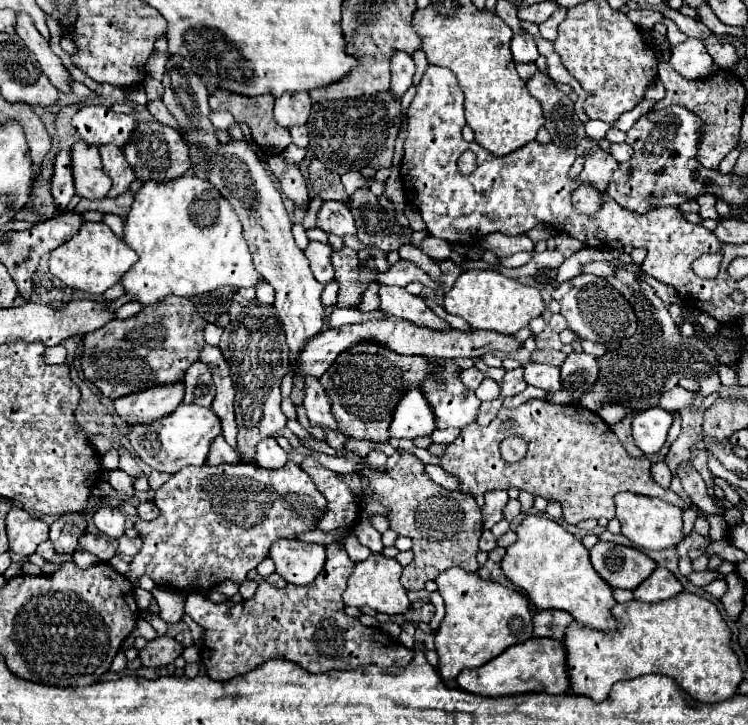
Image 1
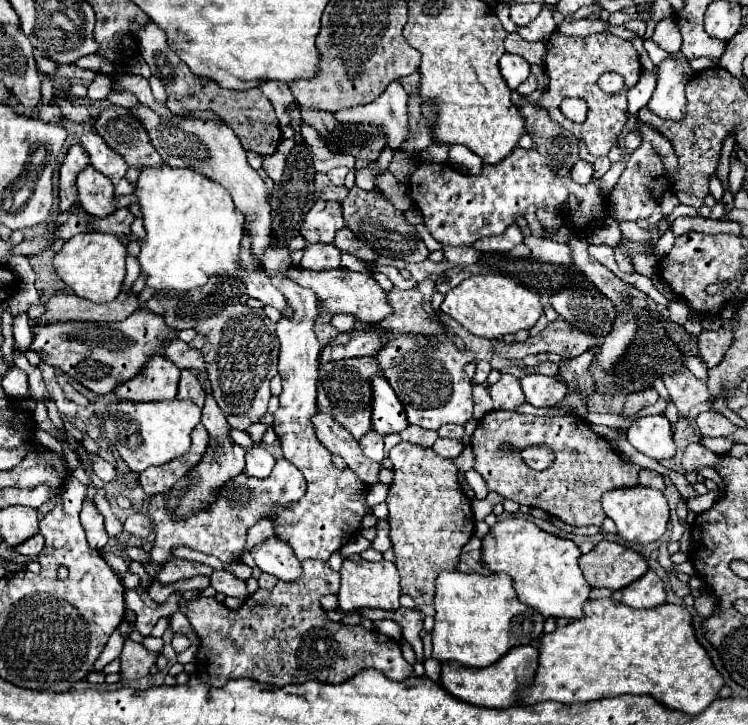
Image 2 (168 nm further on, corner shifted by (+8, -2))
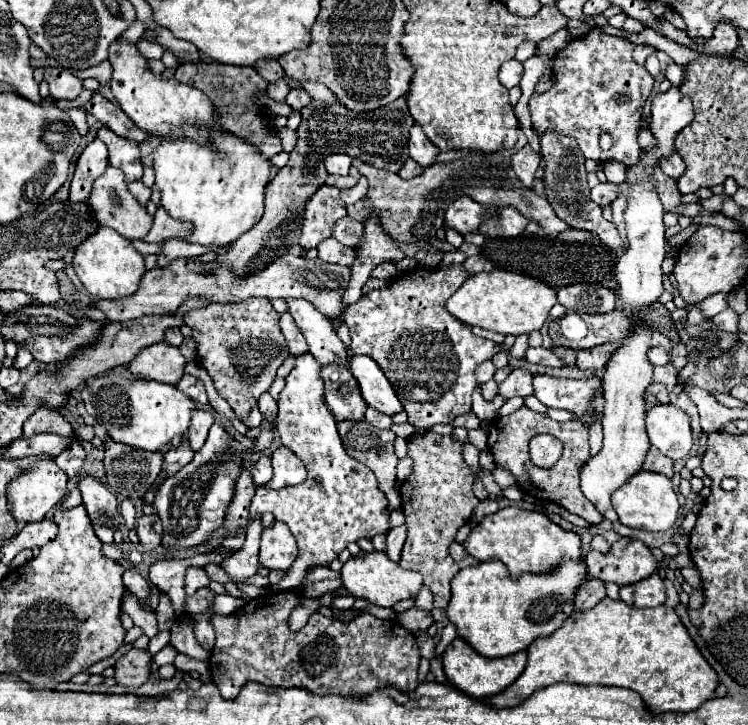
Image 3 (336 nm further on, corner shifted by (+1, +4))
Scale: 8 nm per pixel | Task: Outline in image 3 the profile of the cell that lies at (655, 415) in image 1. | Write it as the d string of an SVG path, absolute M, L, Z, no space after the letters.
M656 405L646 413L650 445L670 459L684 459L692 449L690 419L674 405Z

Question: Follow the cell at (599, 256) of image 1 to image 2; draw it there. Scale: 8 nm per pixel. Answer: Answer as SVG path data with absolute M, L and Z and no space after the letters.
M651 251L647 255L639 255L639 253L631 255L631 263L633 263L633 269L637 273L647 275L647 277L653 277L657 273L657 269L659 269L657 267L657 257Z

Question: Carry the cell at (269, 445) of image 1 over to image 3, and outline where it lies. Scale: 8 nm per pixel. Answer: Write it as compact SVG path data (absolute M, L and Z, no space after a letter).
M260 455L260 459L252 463L252 477L256 485L266 485L272 479L272 465L270 465L268 455Z

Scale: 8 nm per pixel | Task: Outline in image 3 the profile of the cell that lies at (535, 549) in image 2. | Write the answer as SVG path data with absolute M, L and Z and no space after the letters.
M506 507L494 515L488 515L470 533L464 547L478 561L488 561L488 559L502 561L514 579L520 577L522 573L536 573L536 575L552 573L556 571L556 567L560 567L560 563L566 557L572 561L582 559L580 537L576 533L558 527L544 513L524 511L516 507Z

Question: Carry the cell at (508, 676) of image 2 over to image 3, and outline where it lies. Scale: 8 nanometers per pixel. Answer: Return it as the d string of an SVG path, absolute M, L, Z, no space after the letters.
M456 637L450 647L444 651L442 655L442 665L444 665L444 673L448 677L448 681L464 691L466 695L474 697L474 699L490 699L498 693L502 693L504 689L508 689L508 685L512 685L520 673L526 667L526 651L520 651L516 655L508 655L502 659L486 659L482 655L478 655L464 639Z

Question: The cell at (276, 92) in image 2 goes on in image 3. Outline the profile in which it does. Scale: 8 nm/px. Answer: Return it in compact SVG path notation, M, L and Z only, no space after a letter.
M258 61L256 63L256 71L268 81L268 83L276 83L280 79L284 79L284 69L276 63L276 61Z

